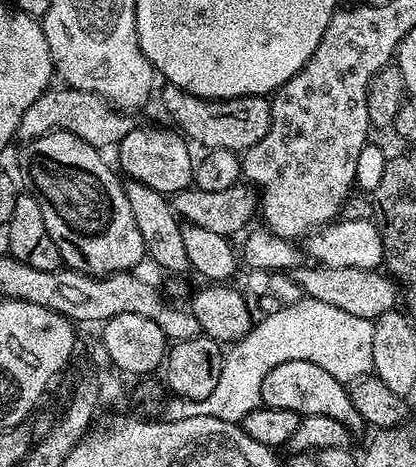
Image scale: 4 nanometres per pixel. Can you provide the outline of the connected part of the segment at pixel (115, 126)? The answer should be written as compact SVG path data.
M62 85L60 89L50 88L43 91L39 100L35 100L35 104L31 104L31 108L27 108L27 112L23 112L23 120L19 120L16 135L22 143L35 140L53 130L62 130L79 136L79 140L83 140L92 146L113 148L123 140L123 136L127 136L127 132L134 130L134 115L118 110L110 102L99 97L98 94L75 90L72 86L67 85Z

